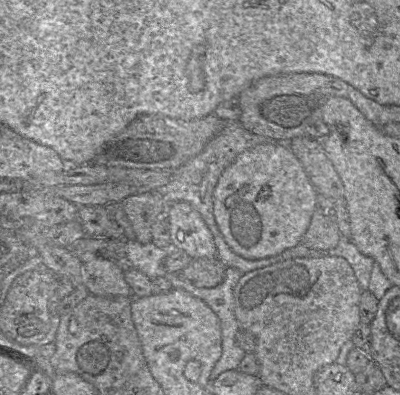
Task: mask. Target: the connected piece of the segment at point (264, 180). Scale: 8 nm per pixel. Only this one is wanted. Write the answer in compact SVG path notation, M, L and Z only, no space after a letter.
M287 142L259 144L237 156L221 174L213 193L213 213L227 245L237 255L257 260L272 257L301 242L316 208L318 193Z

